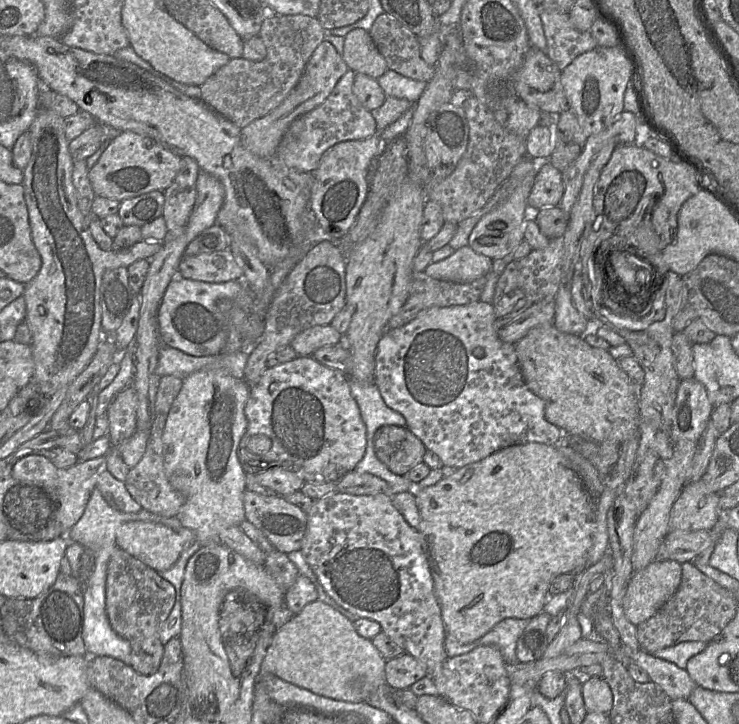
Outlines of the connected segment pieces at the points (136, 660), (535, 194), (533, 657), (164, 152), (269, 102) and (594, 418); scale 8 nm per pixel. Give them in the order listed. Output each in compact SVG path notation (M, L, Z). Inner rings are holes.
M116 548L108 562L106 613L112 629L131 646L131 667L141 675L155 674L164 655L160 631L176 603L176 589L157 571Z
M549 161L538 171L528 197L528 207L558 206L564 194L562 172Z
M544 611L533 617L518 638L516 656L518 663L530 663L542 659L550 642L546 631L552 616Z
M132 131L120 132L110 141L88 177L95 196L117 201L134 198L151 191L165 191L181 167L181 156L163 144Z
M268 9L258 34L266 47L266 57L258 62L243 57L230 58L227 64L199 86L201 100L240 128L264 117L295 88L313 52L325 40L324 33L325 29L316 17L277 15Z
M553 323L537 326L515 345L519 367L527 387L545 403L545 419L560 428L565 437L581 437L594 442L611 441L622 444L638 433L640 426L639 389L630 377L621 369L608 351L590 346L583 336L576 336L559 331Z

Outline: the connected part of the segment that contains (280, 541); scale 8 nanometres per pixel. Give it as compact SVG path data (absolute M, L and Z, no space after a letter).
M247 489L243 494L243 504L246 520L265 535L274 549L285 554L301 550L307 528L307 513L282 496L263 496Z

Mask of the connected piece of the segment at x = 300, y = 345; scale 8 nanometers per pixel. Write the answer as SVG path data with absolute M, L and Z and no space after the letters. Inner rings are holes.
M320 325L297 334L290 346L299 356L311 356L317 349L339 344L343 339L343 334L331 325Z

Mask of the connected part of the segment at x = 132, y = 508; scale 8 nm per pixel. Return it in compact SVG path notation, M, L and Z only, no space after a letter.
M104 471L98 478L96 487L106 502L115 510L123 513L137 513L142 507L131 497L123 482Z

